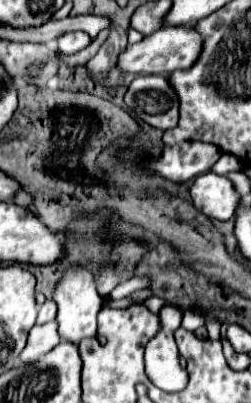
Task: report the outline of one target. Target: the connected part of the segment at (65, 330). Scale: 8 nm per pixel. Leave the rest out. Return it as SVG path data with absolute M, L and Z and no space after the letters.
M72 266L68 272L64 272L60 284L56 286L54 302L58 304L56 322L58 322L58 334L62 340L80 344L84 338L96 336L96 314L102 308L102 298L96 290L94 276L88 270L80 268L80 266Z

